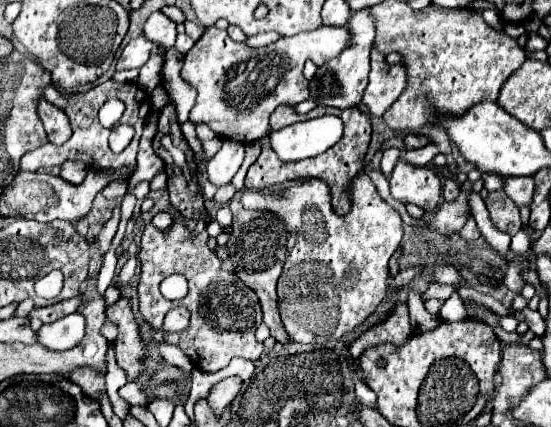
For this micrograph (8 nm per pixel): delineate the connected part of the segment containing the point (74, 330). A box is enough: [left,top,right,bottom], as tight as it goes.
[36,312,84,350]

